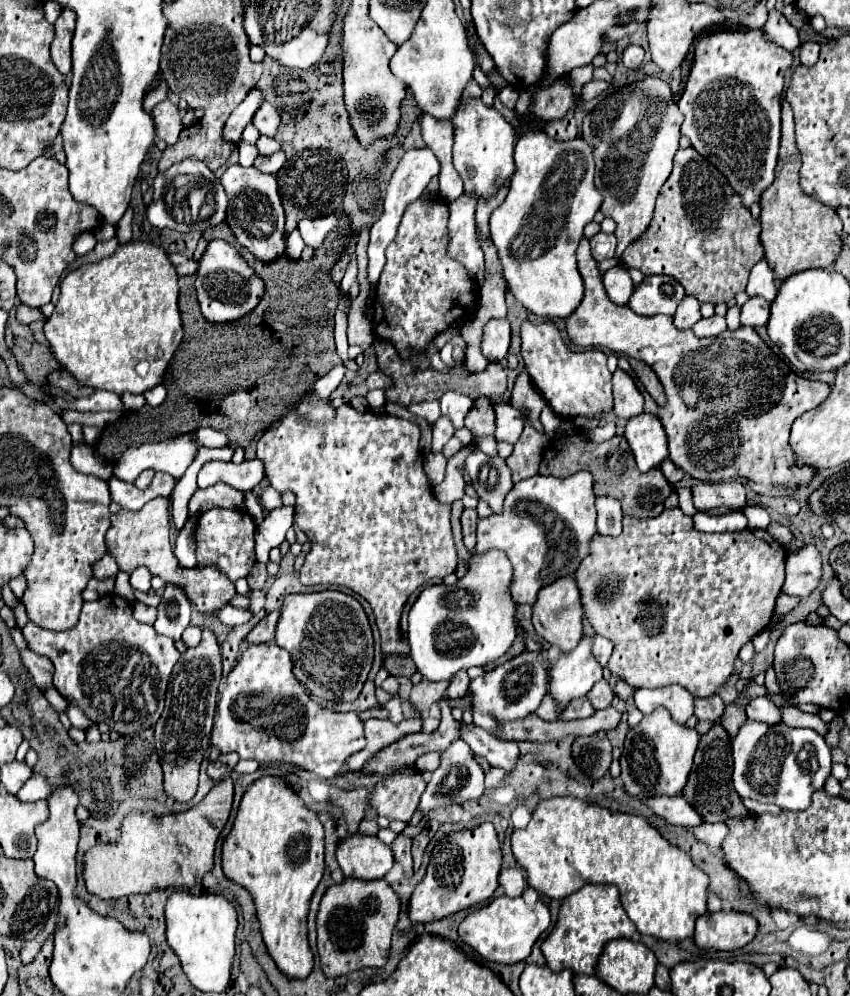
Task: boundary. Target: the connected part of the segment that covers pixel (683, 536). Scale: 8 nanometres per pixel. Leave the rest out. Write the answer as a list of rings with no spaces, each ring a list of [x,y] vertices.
[[[674,507],[674,509],[664,509],[654,519],[624,517],[622,533],[618,537],[602,537],[602,535],[592,537],[590,555],[580,563],[580,567],[576,571],[576,581],[578,581],[580,593],[582,593],[584,615],[588,617],[590,625],[594,627],[594,631],[598,635],[602,635],[614,643],[614,651],[608,661],[608,669],[614,677],[628,681],[632,687],[662,689],[662,687],[670,687],[670,685],[680,685],[680,687],[688,689],[694,697],[710,697],[732,675],[732,667],[738,657],[738,651],[748,641],[752,641],[760,631],[764,631],[768,627],[768,623],[772,621],[776,597],[784,583],[784,563],[786,563],[784,547],[778,541],[774,541],[766,531],[746,529],[740,533],[702,533],[702,531],[694,529],[692,517],[684,515],[680,507]]]

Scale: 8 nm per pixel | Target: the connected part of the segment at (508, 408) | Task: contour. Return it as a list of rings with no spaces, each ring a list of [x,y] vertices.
[[[496,403],[494,409],[496,409],[496,433],[494,433],[496,441],[514,445],[522,435],[524,427],[522,413],[510,403]]]

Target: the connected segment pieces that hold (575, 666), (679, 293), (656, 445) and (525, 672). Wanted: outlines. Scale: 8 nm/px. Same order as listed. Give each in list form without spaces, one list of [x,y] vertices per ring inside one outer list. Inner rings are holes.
[[[584,635],[572,653],[562,653],[552,665],[550,693],[560,703],[560,709],[568,701],[584,697],[602,679],[602,665],[592,655],[592,641],[594,637]]]
[[[668,275],[644,277],[644,281],[634,289],[628,307],[642,317],[654,317],[654,315],[672,317],[684,295],[686,295],[684,287]]]
[[[636,415],[628,421],[624,431],[626,441],[634,453],[636,465],[640,473],[646,473],[658,467],[664,459],[668,459],[668,443],[666,433],[656,415]]]
[[[524,651],[524,655],[498,665],[494,671],[484,673],[482,677],[470,683],[472,687],[470,691],[474,697],[472,709],[482,715],[490,715],[492,719],[498,719],[498,721],[514,721],[514,719],[526,717],[528,713],[534,713],[548,691],[546,667],[548,667],[548,657],[532,651]]]

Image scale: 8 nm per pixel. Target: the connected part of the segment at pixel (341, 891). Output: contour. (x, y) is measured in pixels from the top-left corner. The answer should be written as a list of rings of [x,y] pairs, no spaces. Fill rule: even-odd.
[[[346,879],[330,887],[316,915],[318,957],[326,977],[342,977],[366,967],[384,967],[388,961],[390,939],[400,913],[400,899],[392,887],[380,881]]]

